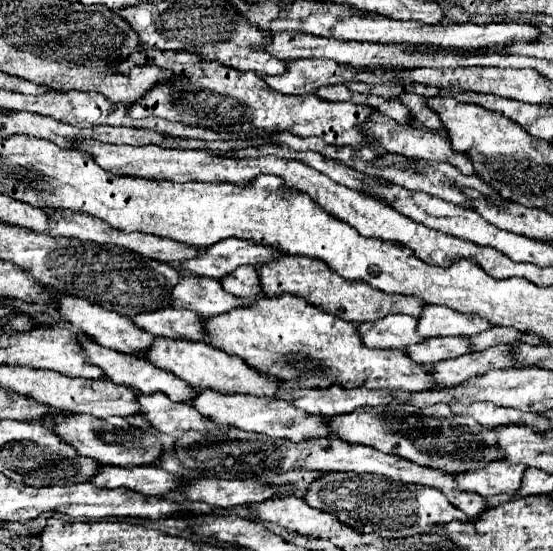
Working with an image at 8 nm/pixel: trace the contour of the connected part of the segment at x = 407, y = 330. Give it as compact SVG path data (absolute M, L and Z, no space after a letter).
M388 314L380 320L362 322L358 334L368 348L406 348L424 340L416 334L416 318L406 314Z

